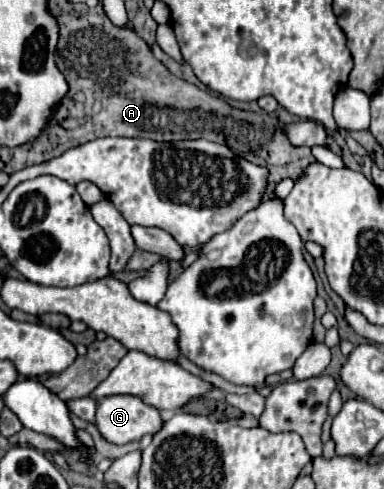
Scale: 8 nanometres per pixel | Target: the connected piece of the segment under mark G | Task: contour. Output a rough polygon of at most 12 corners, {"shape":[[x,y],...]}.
{"shape":[[133,395],[97,403],[97,429],[117,445],[163,427],[155,407]]}

